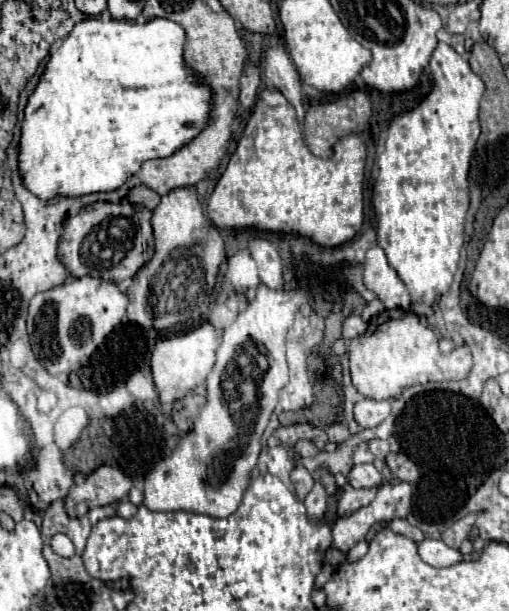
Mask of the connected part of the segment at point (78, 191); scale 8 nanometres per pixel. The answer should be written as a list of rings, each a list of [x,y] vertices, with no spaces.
[[[87,19],[73,27],[73,31],[61,41],[59,47],[55,47],[49,55],[49,61],[45,65],[45,71],[39,77],[39,83],[35,85],[33,93],[27,99],[25,105],[25,117],[21,123],[21,139],[17,147],[19,155],[19,177],[23,179],[23,185],[27,191],[37,195],[43,201],[49,201],[57,195],[61,197],[81,197],[89,193],[99,191],[115,191],[119,189],[131,175],[135,175],[143,161],[157,159],[157,157],[169,157],[183,145],[187,145],[191,139],[195,139],[209,121],[211,111],[211,89],[205,83],[197,83],[195,75],[189,71],[189,67],[183,61],[183,45],[185,45],[185,31],[181,25],[169,19],[153,19],[153,21],[115,21],[115,19]]]

